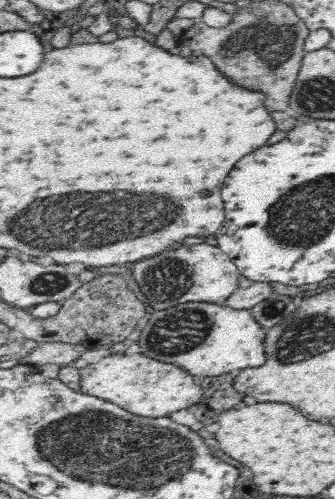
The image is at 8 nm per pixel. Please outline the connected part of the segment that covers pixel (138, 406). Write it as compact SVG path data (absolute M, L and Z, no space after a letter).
M141 352L131 355L115 353L79 369L79 372L79 392L106 400L136 416L169 417L172 412L194 406L202 398L200 386L194 384L194 378L183 368L148 358Z

